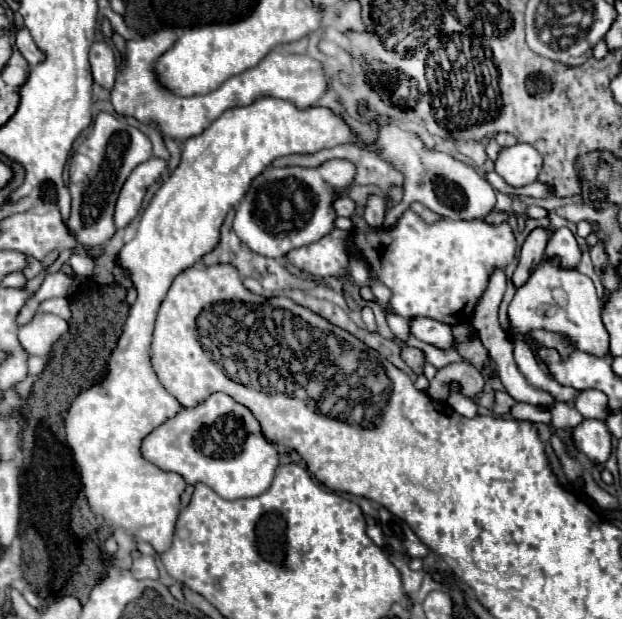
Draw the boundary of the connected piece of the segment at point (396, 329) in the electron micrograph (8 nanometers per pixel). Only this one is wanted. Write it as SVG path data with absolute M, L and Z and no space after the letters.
M387 312L387 322L389 322L389 328L395 336L399 338L407 338L409 336L409 326L407 326L407 320L405 318L399 318L399 314L391 314Z

